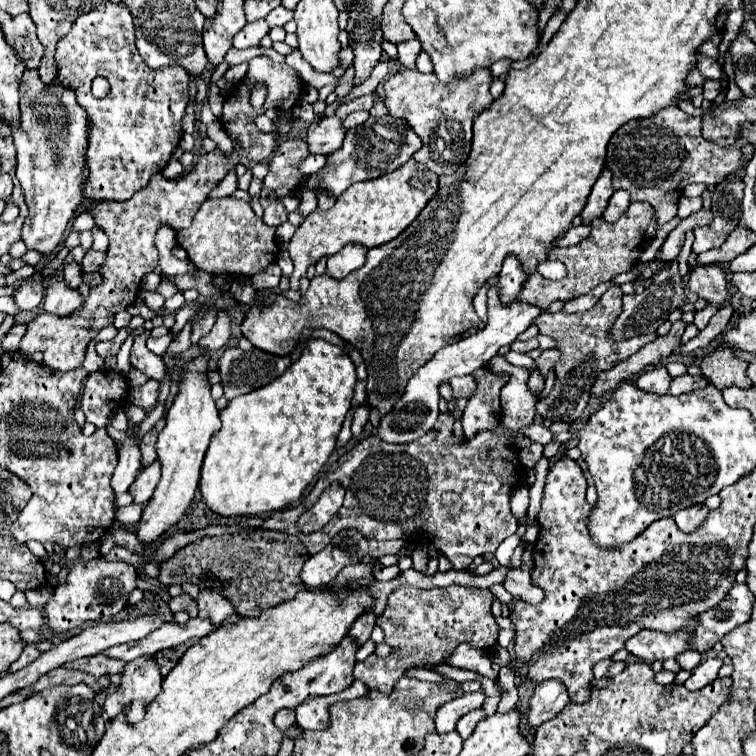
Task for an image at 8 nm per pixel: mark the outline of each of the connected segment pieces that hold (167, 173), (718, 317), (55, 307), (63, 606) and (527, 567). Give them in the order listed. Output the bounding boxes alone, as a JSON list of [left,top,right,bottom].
[[162,158,184,180],[680,304,732,354],[44,282,84,316],[44,558,136,634],[504,552,544,604]]

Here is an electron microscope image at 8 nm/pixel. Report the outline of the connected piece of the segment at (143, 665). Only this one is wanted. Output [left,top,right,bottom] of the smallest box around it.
[104,658,162,720]

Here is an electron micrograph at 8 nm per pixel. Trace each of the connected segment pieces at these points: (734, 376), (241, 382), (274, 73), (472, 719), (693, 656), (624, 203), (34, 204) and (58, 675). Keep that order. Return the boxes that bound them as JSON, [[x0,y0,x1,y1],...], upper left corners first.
[[702,348,752,390],[218,348,290,400],[246,55,302,112],[456,708,486,740],[676,652,702,672],[602,190,630,222],[12,70,88,256],[32,668,86,692]]

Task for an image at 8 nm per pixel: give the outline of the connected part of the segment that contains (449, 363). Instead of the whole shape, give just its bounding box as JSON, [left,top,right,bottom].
[378,288,542,444]

